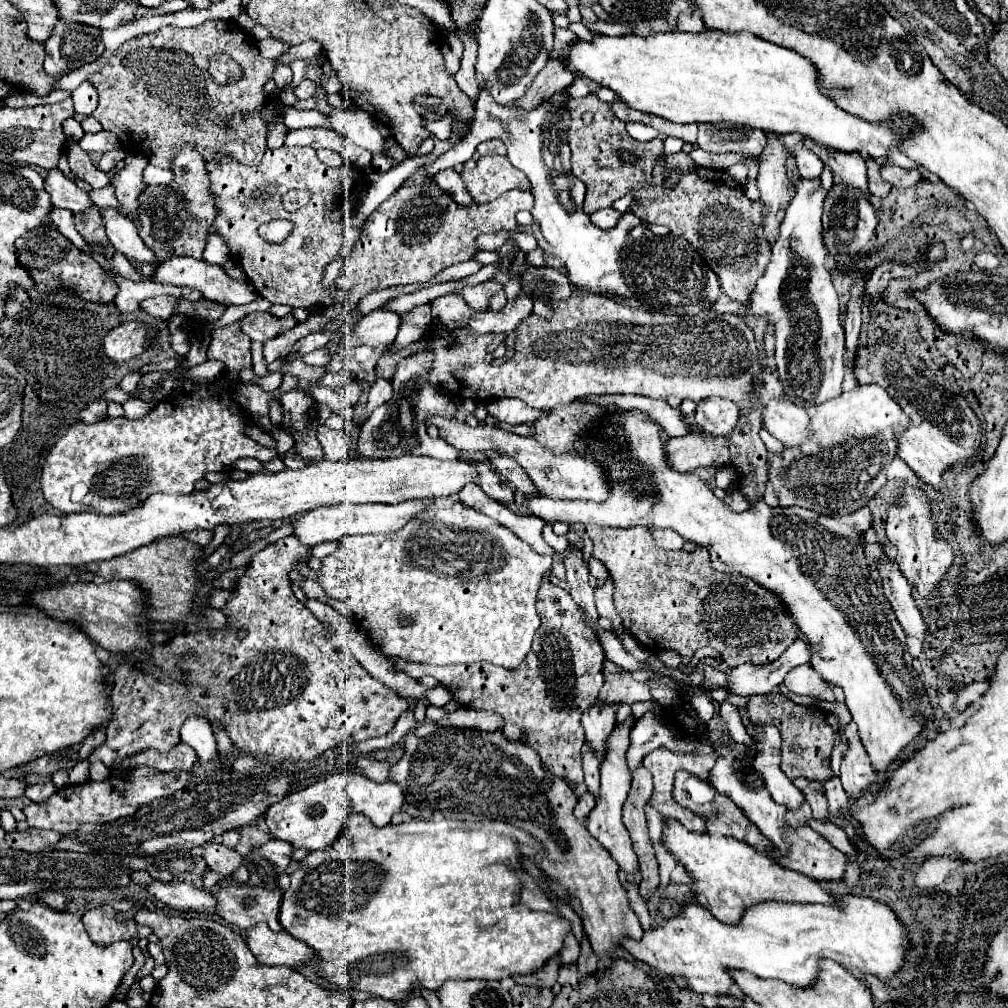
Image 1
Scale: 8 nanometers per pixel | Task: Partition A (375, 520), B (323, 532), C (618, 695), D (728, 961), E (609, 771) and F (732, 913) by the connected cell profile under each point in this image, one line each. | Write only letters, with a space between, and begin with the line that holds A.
A B
C
D
E
F

